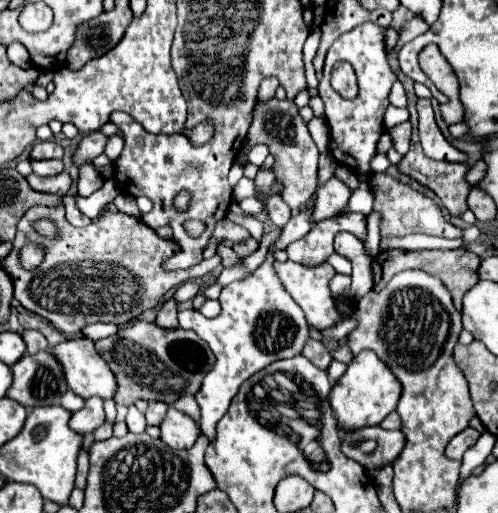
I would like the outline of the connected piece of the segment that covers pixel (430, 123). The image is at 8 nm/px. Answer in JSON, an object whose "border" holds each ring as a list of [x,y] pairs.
{"border":[[[419,98],[417,112],[419,112],[421,146],[423,146],[427,156],[431,156],[433,160],[447,160],[447,162],[467,162],[469,160],[469,154],[451,146],[447,142],[447,138],[443,136],[443,132],[439,130],[437,122],[435,122],[435,116],[433,116],[431,100],[421,100]]]}

